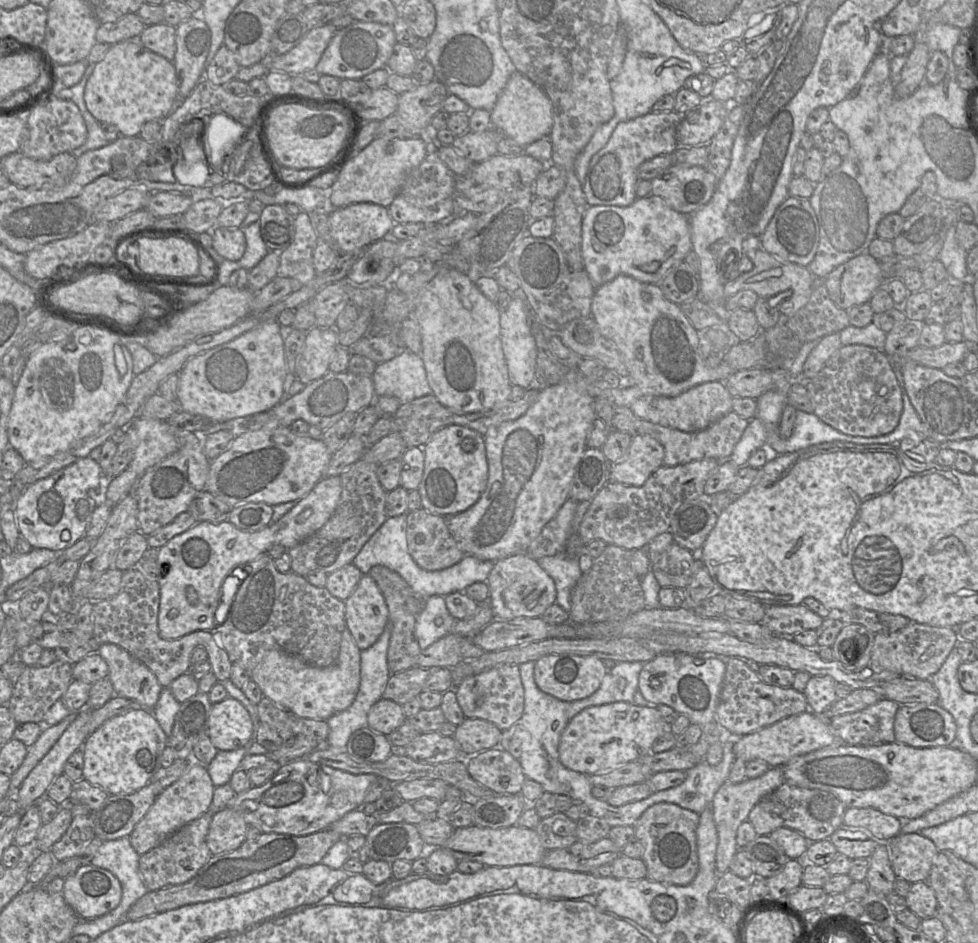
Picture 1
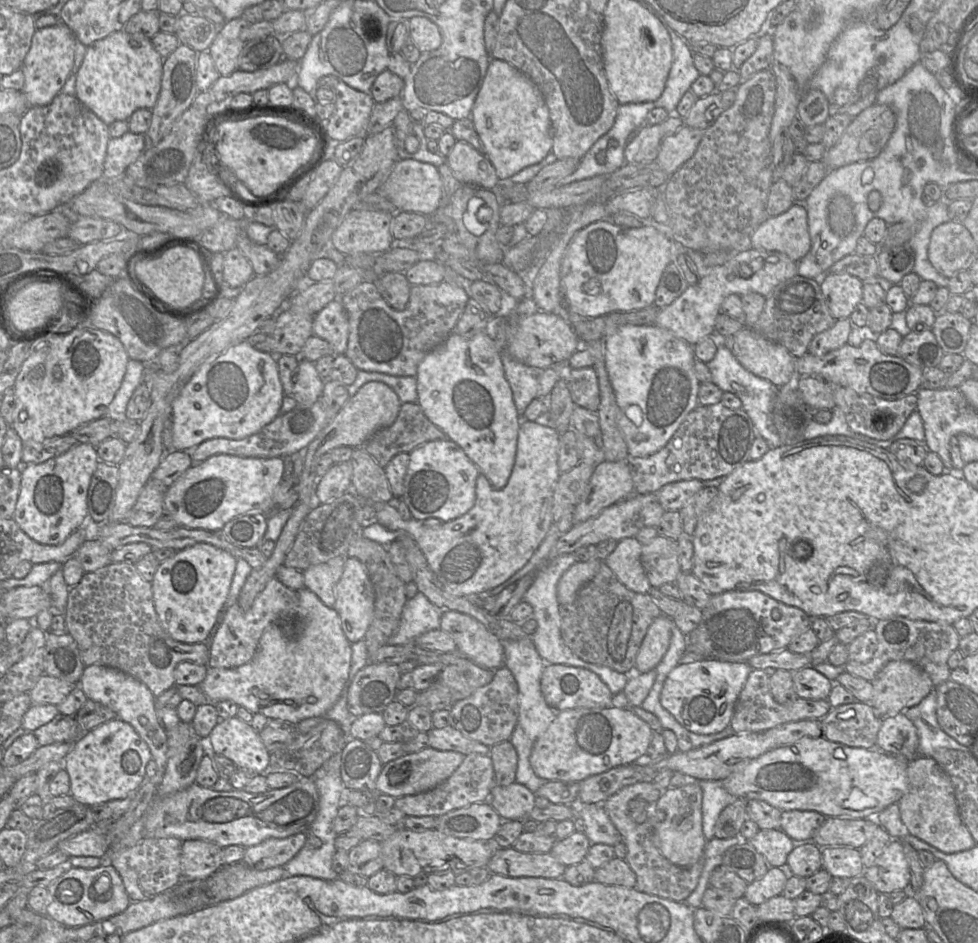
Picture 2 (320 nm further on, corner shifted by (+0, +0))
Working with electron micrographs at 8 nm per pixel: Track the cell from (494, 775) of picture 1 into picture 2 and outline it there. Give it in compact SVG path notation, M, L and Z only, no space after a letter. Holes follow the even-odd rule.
M517 781L506 785L495 785L489 802L504 821L523 820L535 807L536 794Z

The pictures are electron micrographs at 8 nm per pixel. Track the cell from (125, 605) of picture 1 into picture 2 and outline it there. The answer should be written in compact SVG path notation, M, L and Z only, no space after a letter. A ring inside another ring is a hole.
M121 562L110 563L96 571L85 572L80 582L74 587L70 587L69 589L69 595L64 617L66 621L66 630L74 638L80 652L81 660L85 667L90 665L102 665L118 669L144 683L155 697L160 696L166 690L170 689L175 685L174 671L180 662L189 661L204 666L208 666L209 663L208 643L203 642L188 644L176 641L163 629L154 607L152 584L151 582L145 581L141 577L134 564Z

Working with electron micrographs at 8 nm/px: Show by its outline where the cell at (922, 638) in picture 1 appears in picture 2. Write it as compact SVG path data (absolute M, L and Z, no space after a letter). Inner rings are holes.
M902 616L874 621L877 635L876 651L867 663L847 661L845 671L851 675L872 681L890 661L908 661L923 669L931 678L934 687L950 679L948 659L959 648L960 636L953 625L928 621L914 621Z

